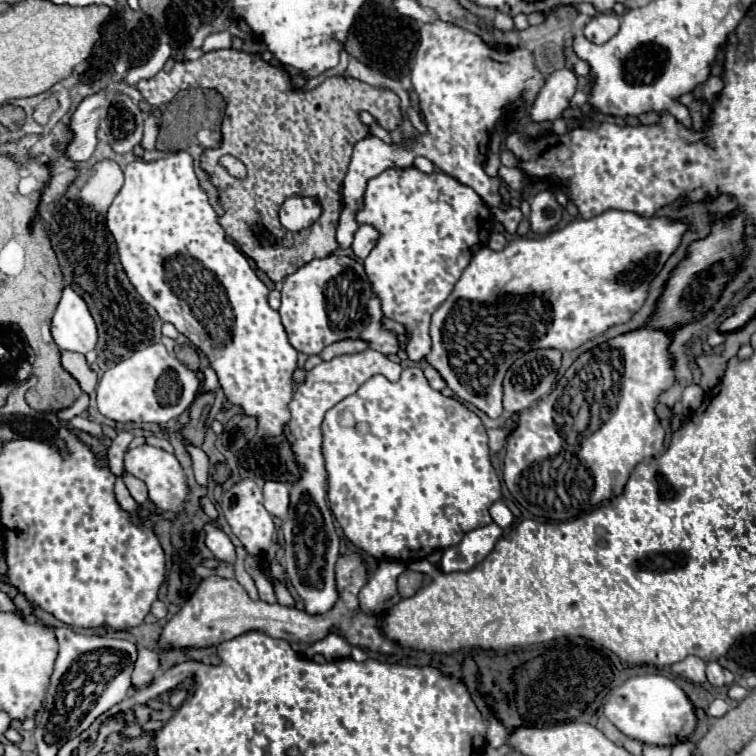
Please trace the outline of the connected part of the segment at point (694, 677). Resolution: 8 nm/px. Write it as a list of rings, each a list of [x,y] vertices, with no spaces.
[[[691,655],[679,663],[673,663],[671,671],[693,683],[705,683],[705,661],[695,655]]]

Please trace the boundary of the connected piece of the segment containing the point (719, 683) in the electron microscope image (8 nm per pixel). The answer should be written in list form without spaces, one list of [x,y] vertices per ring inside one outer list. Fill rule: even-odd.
[[[709,661],[707,663],[707,681],[715,687],[723,687],[723,685],[729,687],[733,683],[733,673],[727,671],[725,667],[721,667],[719,663]]]

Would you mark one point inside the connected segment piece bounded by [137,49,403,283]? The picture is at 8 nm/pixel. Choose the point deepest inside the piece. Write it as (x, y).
(293, 142)

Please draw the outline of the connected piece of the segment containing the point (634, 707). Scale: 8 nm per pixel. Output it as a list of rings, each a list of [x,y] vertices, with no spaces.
[[[639,675],[621,683],[603,703],[603,715],[627,737],[645,745],[673,747],[695,733],[697,715],[695,705],[685,691],[663,675]]]

